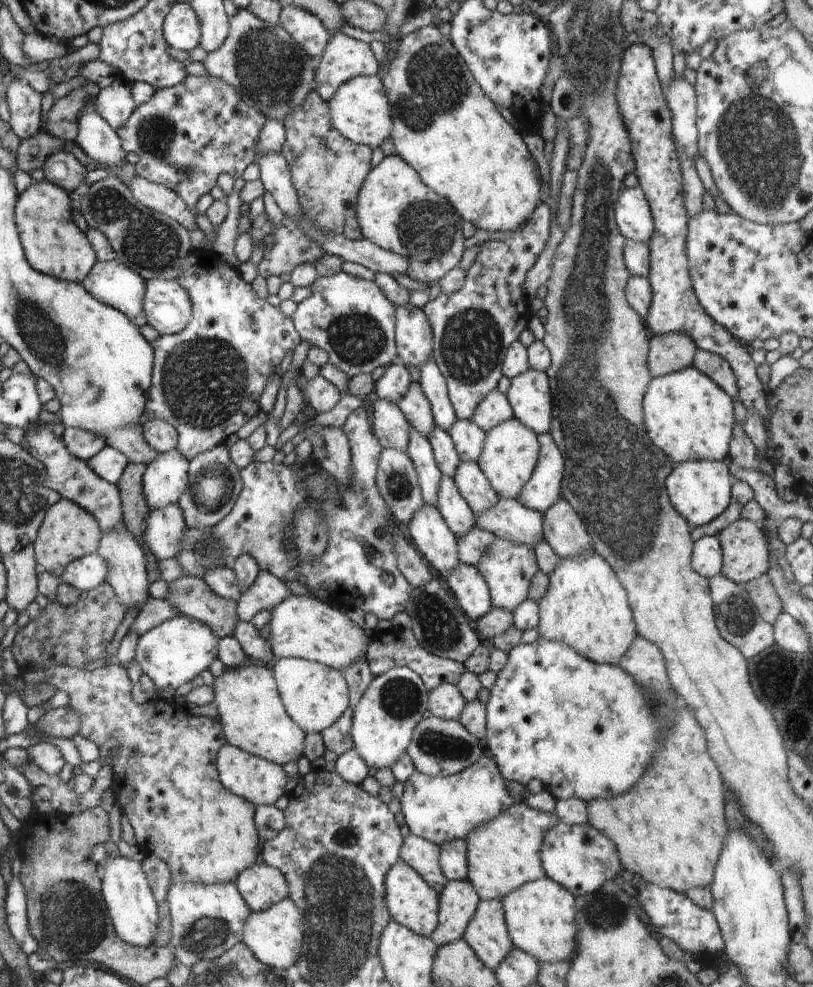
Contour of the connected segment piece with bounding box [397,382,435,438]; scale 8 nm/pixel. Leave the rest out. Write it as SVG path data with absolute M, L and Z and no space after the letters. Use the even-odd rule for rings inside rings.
M411 382L408 392L397 405L404 414L404 418L408 419L408 424L414 426L422 436L428 438L435 424L430 402L422 392L421 383Z

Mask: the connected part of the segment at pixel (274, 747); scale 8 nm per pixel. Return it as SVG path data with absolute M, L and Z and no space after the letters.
M258 662L225 668L211 687L214 706L228 744L280 766L297 762L303 756L306 733L288 716L272 669Z

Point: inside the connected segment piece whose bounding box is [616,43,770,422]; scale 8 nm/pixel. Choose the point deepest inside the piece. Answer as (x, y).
(675, 308)

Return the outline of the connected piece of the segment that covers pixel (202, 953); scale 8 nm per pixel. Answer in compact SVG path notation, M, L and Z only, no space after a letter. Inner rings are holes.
M190 881L176 884L170 883L170 888L168 888L168 894L165 900L168 902L170 924L172 926L169 944L172 946L176 963L182 963L189 969L191 966L194 966L194 964L202 962L202 960L214 960L222 956L222 954L230 950L234 944L238 944L243 937L244 922L246 922L246 918L252 914L246 901L242 898L240 891L236 888L235 882L213 885Z

